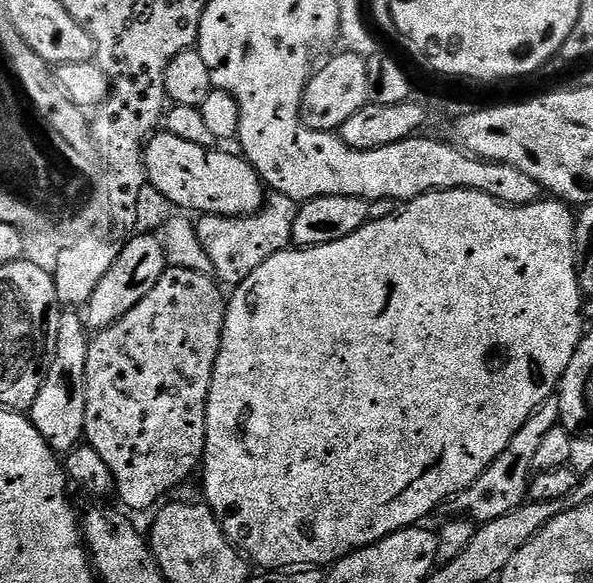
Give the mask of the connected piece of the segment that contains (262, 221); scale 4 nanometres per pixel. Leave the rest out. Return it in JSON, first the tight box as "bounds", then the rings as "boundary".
{"bounds":[196,193,298,284],"boundary":[[[273,193],[266,198],[264,207],[253,215],[201,215],[196,220],[197,232],[203,249],[207,249],[207,257],[211,257],[213,275],[222,284],[239,284],[251,277],[267,257],[286,250],[293,243],[298,206],[291,197]]]}

